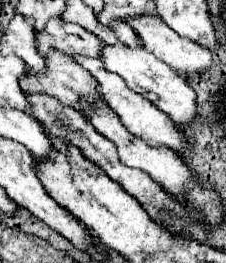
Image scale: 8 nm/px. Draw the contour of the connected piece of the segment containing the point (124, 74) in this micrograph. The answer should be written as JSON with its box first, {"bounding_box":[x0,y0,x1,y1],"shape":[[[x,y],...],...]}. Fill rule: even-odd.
{"bounding_box":[100,45,196,125],"shape":[[[104,45],[100,57],[104,61],[104,69],[120,75],[132,91],[136,91],[136,93],[144,95],[148,101],[152,101],[174,123],[188,125],[192,121],[192,117],[196,115],[196,93],[190,89],[190,85],[186,85],[184,77],[180,77],[176,71],[172,71],[164,61],[156,59],[154,53],[146,51],[144,47]]]}

